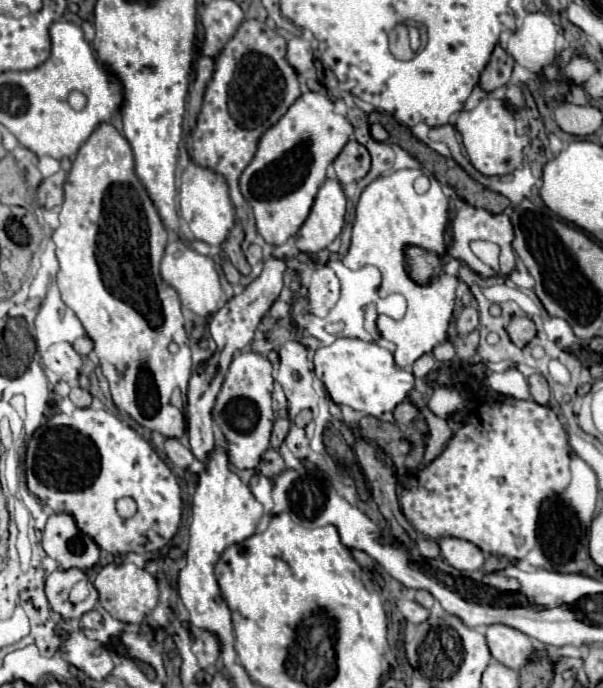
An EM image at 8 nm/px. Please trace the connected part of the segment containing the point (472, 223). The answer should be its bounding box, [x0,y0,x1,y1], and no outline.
[448,204,516,276]

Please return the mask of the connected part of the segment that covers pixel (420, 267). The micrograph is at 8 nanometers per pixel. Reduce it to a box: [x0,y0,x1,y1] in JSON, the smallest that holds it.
[406,248,440,284]

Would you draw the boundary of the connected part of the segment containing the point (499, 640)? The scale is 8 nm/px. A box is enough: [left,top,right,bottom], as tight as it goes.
[486,624,536,670]

